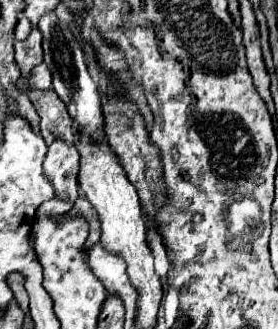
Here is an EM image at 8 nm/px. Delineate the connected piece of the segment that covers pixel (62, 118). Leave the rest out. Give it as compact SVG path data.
M27 89L25 91L31 99L31 103L37 109L37 115L41 117L41 135L51 145L55 137L63 137L69 145L73 145L73 131L71 131L71 117L67 111L67 105L57 97L55 91L39 91L39 89Z

